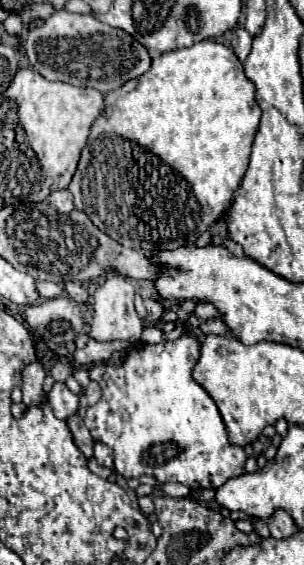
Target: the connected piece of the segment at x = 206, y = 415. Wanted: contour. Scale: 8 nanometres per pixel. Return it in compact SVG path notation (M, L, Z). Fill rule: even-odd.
M186 331L176 341L132 349L120 367L98 363L90 369L90 379L98 381L102 387L102 399L88 407L84 423L96 441L114 449L114 469L124 479L152 475L158 483L178 481L190 489L216 489L228 479L244 473L244 449L228 441L226 425L214 399L192 379L192 369L198 363L198 357L200 343L192 331Z

